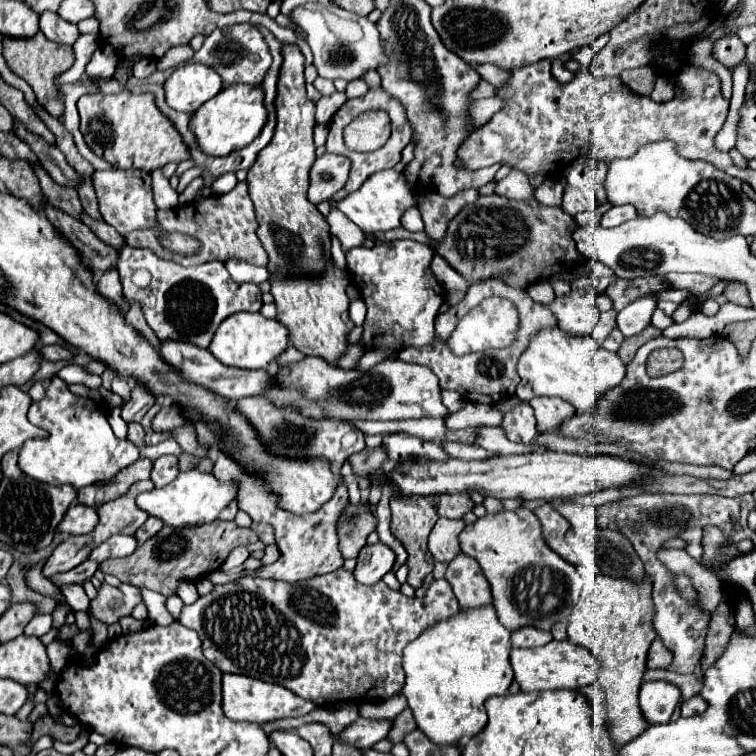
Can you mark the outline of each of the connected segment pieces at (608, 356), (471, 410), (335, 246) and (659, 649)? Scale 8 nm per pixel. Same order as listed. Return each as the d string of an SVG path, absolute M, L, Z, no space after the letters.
M558 327L542 329L536 333L528 349L518 361L520 385L516 397L528 401L532 397L560 397L568 401L576 413L592 413L596 401L612 387L620 385L626 373L626 365L616 353L606 351L590 337L566 337Z
M466 403L460 411L450 413L446 417L446 425L452 431L468 429L472 425L500 425L502 413L496 405L482 405L482 403Z
M332 237L332 261L334 261L336 269L348 273L348 269L346 269L346 257L344 257L344 253L340 249L340 241L336 237Z
M656 639L648 651L648 669L668 669L672 661L672 653L662 645L660 639Z

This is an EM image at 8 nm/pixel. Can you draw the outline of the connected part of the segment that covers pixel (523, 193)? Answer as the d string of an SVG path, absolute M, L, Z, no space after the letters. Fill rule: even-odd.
M510 171L508 177L496 183L494 191L498 195L508 197L508 199L530 201L535 199L534 192L530 184L529 177L526 177L522 171Z

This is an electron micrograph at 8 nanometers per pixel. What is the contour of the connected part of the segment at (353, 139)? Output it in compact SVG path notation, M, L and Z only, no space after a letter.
M382 111L360 115L344 129L346 147L352 151L369 152L382 147L391 133L391 121Z

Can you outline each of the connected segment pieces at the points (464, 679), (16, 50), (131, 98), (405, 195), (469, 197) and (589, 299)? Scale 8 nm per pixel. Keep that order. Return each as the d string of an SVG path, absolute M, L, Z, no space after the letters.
M492 605L460 611L458 615L440 621L440 625L426 629L416 641L408 643L402 655L402 667L406 673L402 693L406 697L408 707L414 713L416 729L422 731L436 745L460 745L464 737L472 739L478 733L482 733L486 725L486 699L506 695L512 683L514 675L508 659L510 649L510 631L498 621Z
M40 31L32 39L4 39L2 45L4 45L4 59L10 67L10 71L14 75L22 77L32 87L32 91L44 111L48 111L52 117L60 119L64 113L64 103L60 97L60 87L56 85L56 77L72 67L72 63L74 63L72 47L52 43Z
M120 91L114 95L104 93L88 93L78 101L80 111L80 131L88 143L88 147L102 159L106 159L112 167L120 169L144 169L154 171L164 167L166 163L180 163L190 159L190 149L184 145L176 127L154 103L152 93L130 93Z
M386 169L368 177L356 193L350 193L342 201L338 201L336 207L362 231L376 233L376 231L388 231L388 229L398 227L404 211L408 211L410 207L416 207L416 201L418 197L414 189L408 185L408 181L404 179L404 175L396 173L394 169Z
M466 189L462 193L458 193L456 197L442 197L440 193L428 193L426 197L420 197L418 201L418 209L422 213L424 225L426 225L426 233L434 239L440 239L446 235L446 227L448 221L466 205L474 203L478 199L478 191L476 189Z
M594 287L576 289L566 297L556 297L548 309L558 317L558 327L568 335L590 335L598 323L598 291Z

